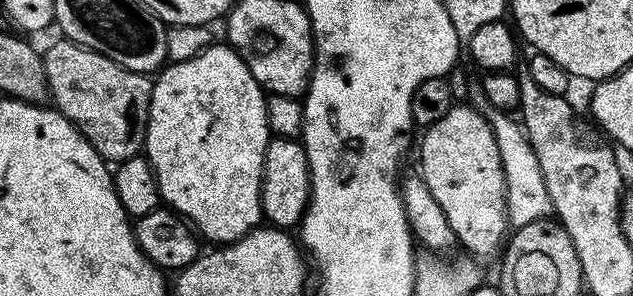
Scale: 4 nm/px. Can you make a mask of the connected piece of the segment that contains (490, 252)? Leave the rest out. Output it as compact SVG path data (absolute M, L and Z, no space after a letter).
M457 103L424 133L419 176L427 183L427 191L435 195L439 207L443 207L443 215L447 215L447 223L451 223L451 231L457 236L457 245L474 258L496 258L507 240L505 172L488 116Z

